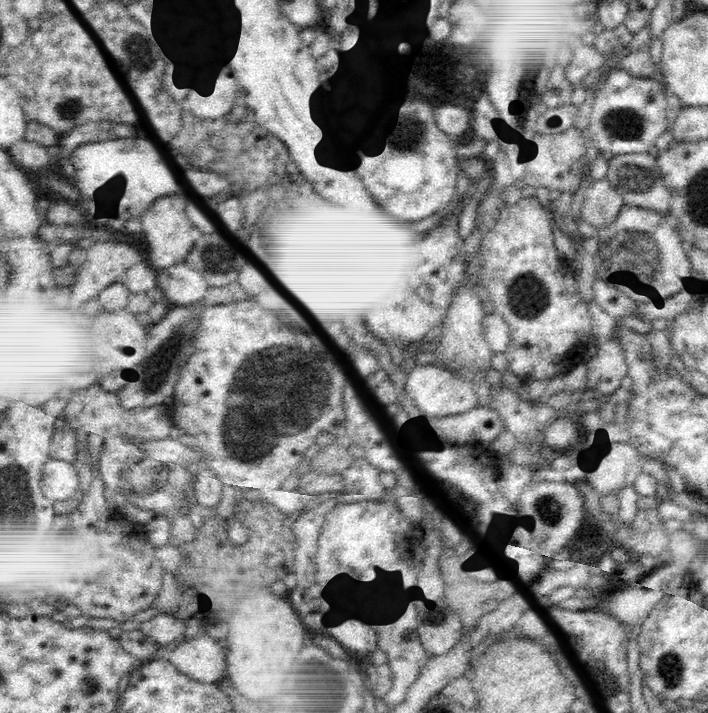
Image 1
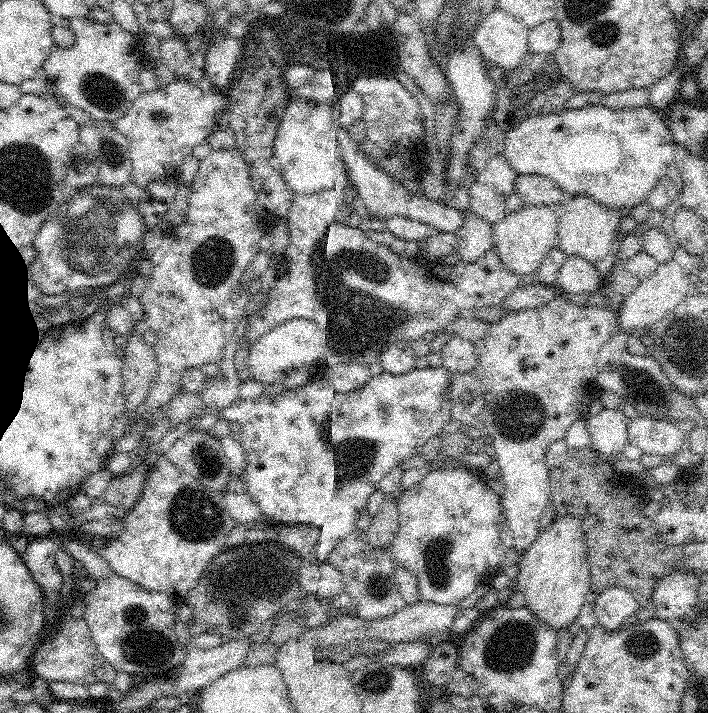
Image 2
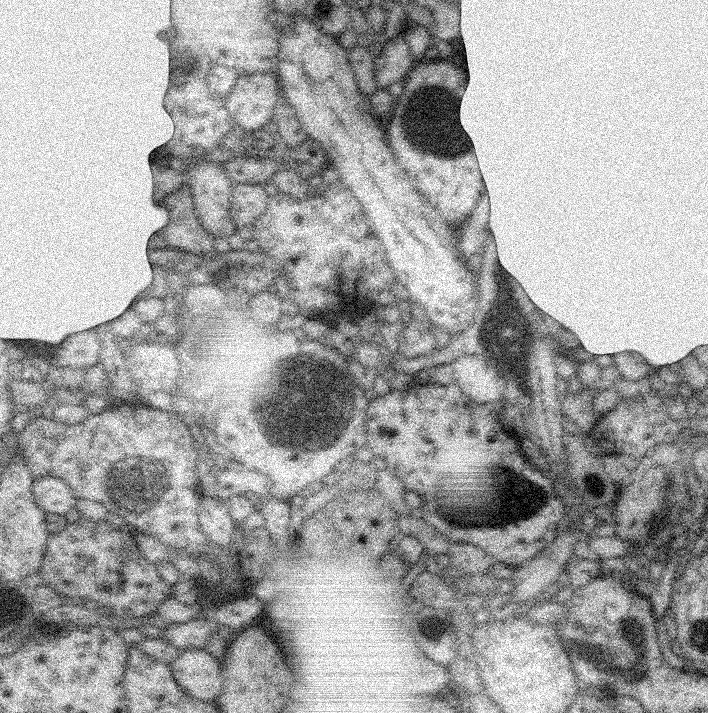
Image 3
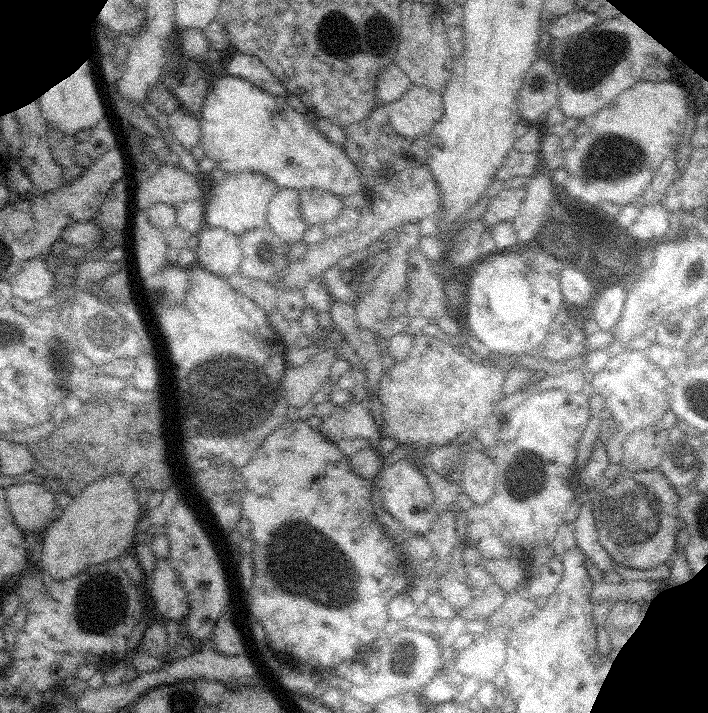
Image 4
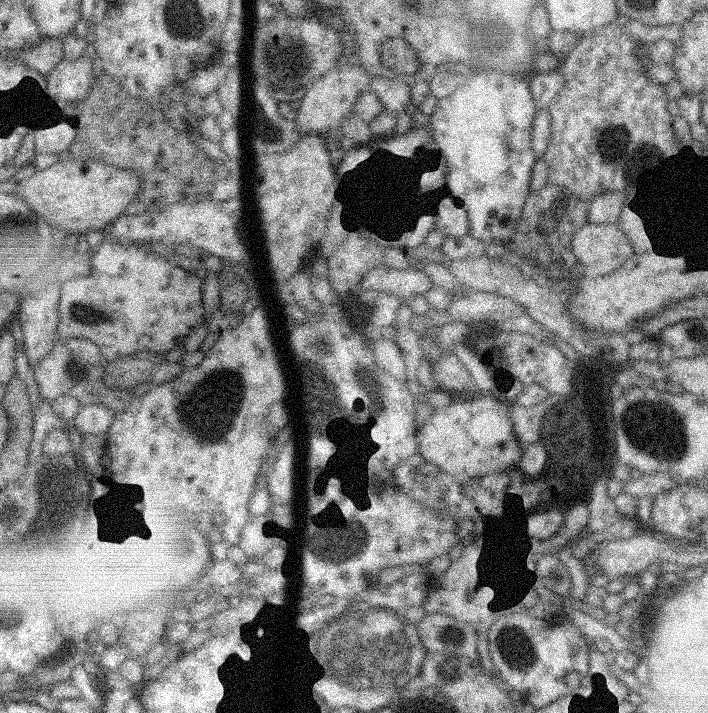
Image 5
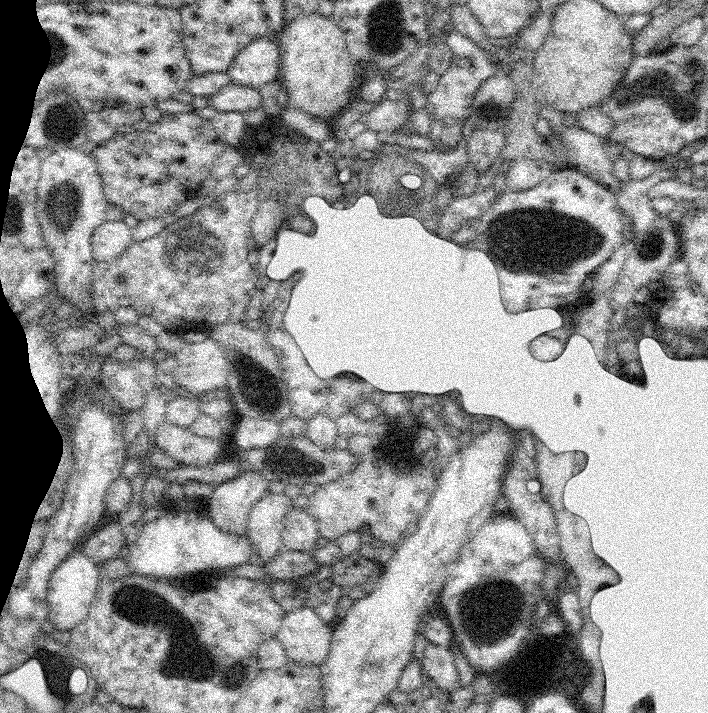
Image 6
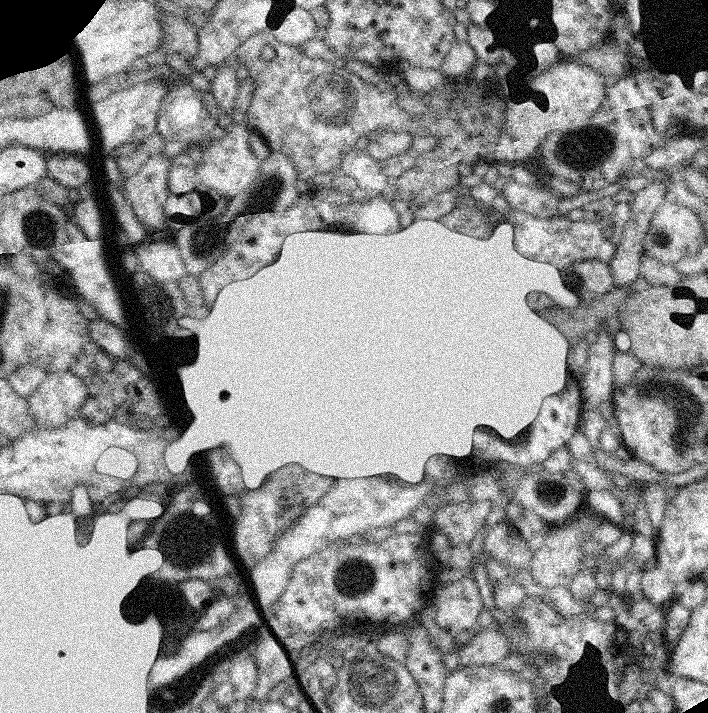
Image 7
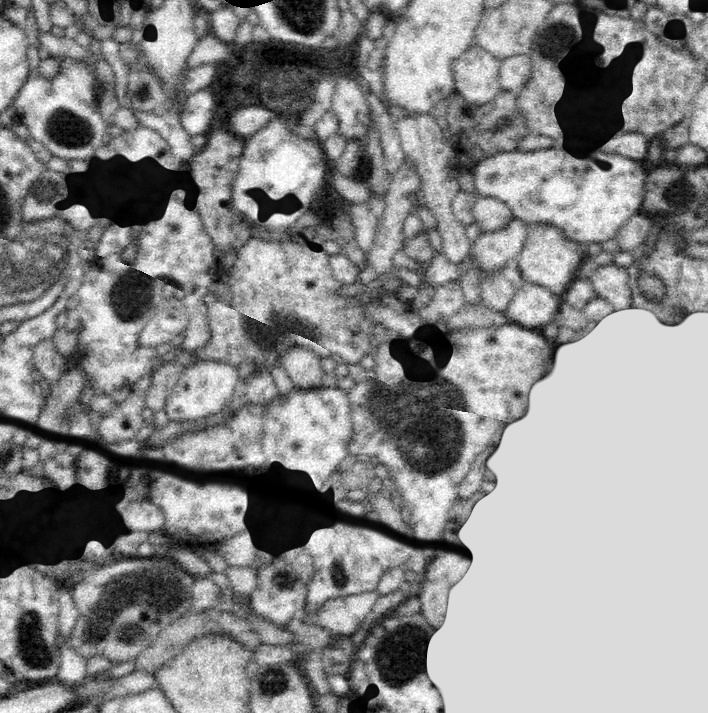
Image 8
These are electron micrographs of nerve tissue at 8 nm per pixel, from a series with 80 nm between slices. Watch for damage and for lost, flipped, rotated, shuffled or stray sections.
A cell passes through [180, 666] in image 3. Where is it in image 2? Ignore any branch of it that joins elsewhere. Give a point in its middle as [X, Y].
[613, 606]

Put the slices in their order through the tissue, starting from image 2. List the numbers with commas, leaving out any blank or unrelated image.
2, 5, 8, 4, 1, 7, 6, 3

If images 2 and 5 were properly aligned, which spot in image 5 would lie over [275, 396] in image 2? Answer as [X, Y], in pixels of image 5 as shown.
[252, 474]

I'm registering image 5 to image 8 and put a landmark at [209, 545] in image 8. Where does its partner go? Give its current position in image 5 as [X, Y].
[100, 448]

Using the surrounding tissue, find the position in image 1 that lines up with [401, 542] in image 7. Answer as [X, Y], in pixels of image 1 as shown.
[517, 355]

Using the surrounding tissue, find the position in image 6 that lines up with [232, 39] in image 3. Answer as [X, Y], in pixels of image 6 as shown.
[283, 693]

